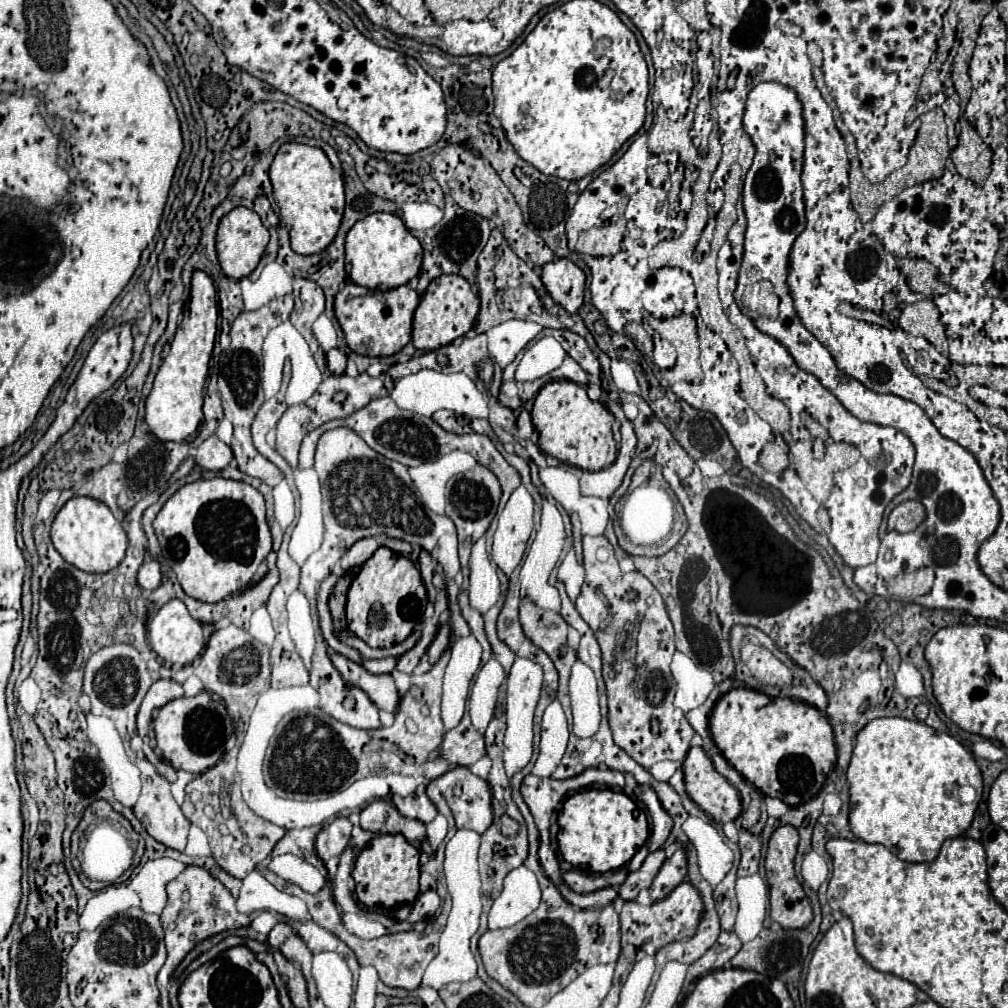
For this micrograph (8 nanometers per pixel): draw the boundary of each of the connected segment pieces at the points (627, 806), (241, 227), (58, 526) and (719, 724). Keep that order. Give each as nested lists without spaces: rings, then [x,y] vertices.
[[[609,788],[577,792],[565,800],[559,812],[557,844],[563,858],[573,868],[587,868],[593,874],[605,874],[625,866],[647,842],[647,838],[649,824],[645,812],[639,810],[637,804],[623,792]]]
[[[243,206],[231,210],[221,220],[219,230],[217,230],[217,256],[219,256],[225,276],[235,278],[235,280],[249,276],[257,268],[267,242],[269,242],[269,230],[263,226],[261,218],[253,210],[243,208]]]
[[[87,496],[71,498],[55,516],[51,526],[51,540],[55,550],[75,568],[89,574],[103,574],[117,568],[129,546],[129,538],[121,526],[121,522],[111,514],[103,502],[95,502]]]
[[[733,688],[717,700],[709,728],[721,754],[747,782],[791,808],[815,798],[837,762],[835,736],[827,716],[789,698],[769,698],[751,688]]]

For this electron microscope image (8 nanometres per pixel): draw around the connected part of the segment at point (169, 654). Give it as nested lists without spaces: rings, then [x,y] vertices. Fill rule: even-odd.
[[[169,600],[149,622],[147,622],[147,638],[151,648],[171,666],[187,666],[191,664],[205,648],[205,636],[201,622],[193,620],[181,600]]]

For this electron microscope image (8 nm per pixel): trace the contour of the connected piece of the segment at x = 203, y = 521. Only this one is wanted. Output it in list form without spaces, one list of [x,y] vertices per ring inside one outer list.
[[[225,478],[197,480],[181,486],[161,508],[153,528],[163,558],[177,574],[183,592],[207,604],[245,590],[273,546],[261,492],[245,482]]]

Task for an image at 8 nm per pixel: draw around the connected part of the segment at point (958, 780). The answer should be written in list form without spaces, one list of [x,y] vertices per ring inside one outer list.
[[[905,718],[871,720],[859,734],[847,770],[853,834],[869,844],[883,844],[903,862],[933,862],[945,840],[961,836],[973,822],[983,793],[981,770],[973,754],[949,734],[935,734],[925,722]]]

